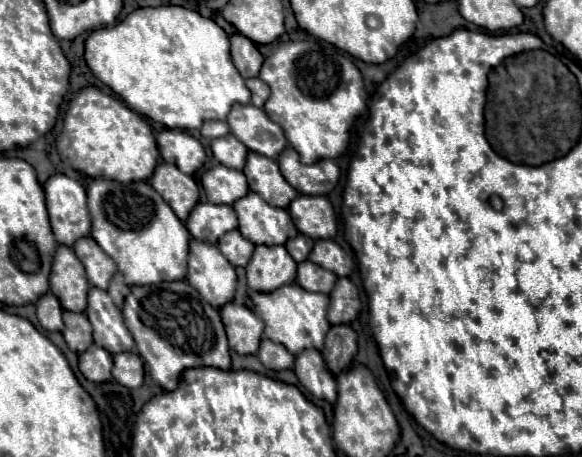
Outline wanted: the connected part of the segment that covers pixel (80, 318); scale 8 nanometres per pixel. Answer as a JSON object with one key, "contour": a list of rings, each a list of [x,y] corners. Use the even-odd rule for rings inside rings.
{"contour":[[[65,311],[65,313],[63,313],[63,323],[65,323],[63,337],[65,337],[69,349],[81,355],[81,353],[93,343],[91,323],[87,321],[87,315],[85,315],[85,313]]]}

